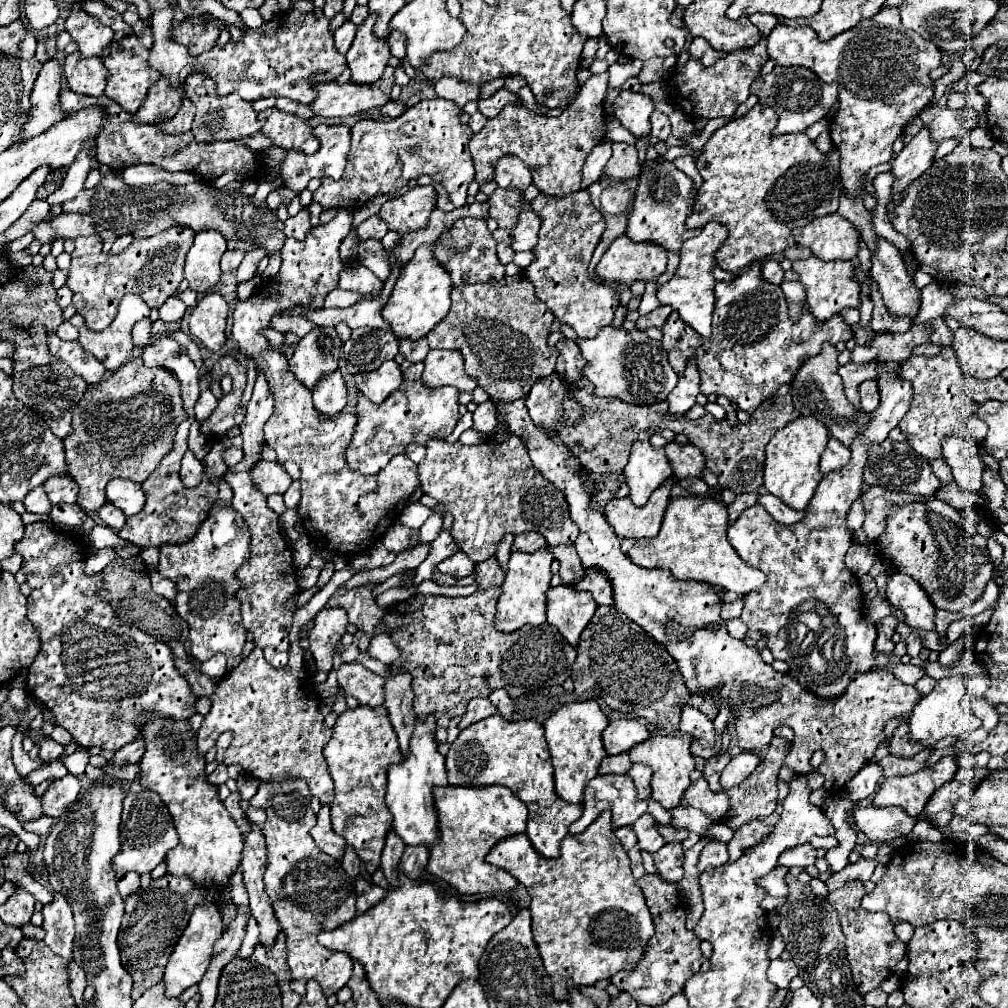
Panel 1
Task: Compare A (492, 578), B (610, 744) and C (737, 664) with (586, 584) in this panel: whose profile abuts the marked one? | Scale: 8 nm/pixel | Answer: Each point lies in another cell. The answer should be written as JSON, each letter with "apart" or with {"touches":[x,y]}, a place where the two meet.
{"A":"apart","B":"apart","C":{"touches":[609,580]}}

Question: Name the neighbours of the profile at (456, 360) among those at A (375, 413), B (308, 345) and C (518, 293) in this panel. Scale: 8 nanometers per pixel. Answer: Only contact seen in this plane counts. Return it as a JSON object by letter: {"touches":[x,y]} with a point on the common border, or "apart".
{"A":{"touches":[440,386]},"B":"apart","C":{"touches":[463,361]}}

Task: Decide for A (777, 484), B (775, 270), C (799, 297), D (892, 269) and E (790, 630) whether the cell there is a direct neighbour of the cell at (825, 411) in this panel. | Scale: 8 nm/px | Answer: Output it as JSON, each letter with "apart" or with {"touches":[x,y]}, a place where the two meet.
{"A":{"touches":[818,420]},"B":"apart","C":"apart","D":"apart","E":{"touches":[860,431]}}

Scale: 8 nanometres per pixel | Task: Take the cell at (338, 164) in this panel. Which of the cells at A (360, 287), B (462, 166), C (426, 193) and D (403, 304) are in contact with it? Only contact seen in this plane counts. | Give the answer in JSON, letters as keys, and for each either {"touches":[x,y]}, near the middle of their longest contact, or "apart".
{"A":"apart","B":{"touches":[346,160]},"C":"apart","D":"apart"}

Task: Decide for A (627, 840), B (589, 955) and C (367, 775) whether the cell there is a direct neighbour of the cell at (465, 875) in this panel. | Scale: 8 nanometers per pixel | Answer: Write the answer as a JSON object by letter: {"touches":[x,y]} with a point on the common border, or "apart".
{"A":"apart","B":{"touches":[500,866]},"C":"apart"}

